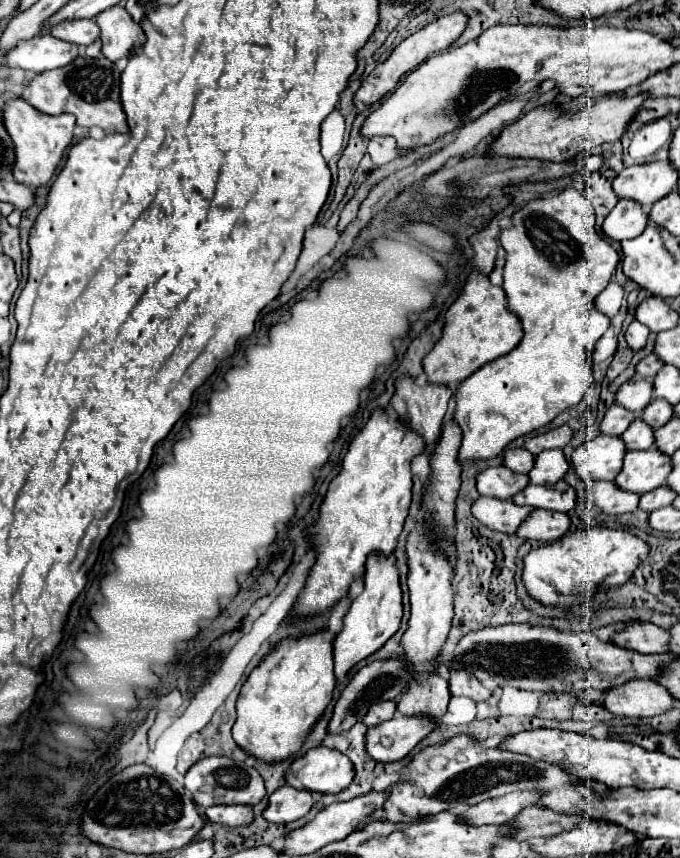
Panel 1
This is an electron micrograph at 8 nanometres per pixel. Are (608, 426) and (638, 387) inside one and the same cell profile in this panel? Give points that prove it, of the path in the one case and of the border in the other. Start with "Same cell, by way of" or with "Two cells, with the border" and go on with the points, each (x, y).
Two cells, with the border (618, 404), (623, 406), (624, 409), (630, 410), (632, 413), (638, 414), (639, 416)

